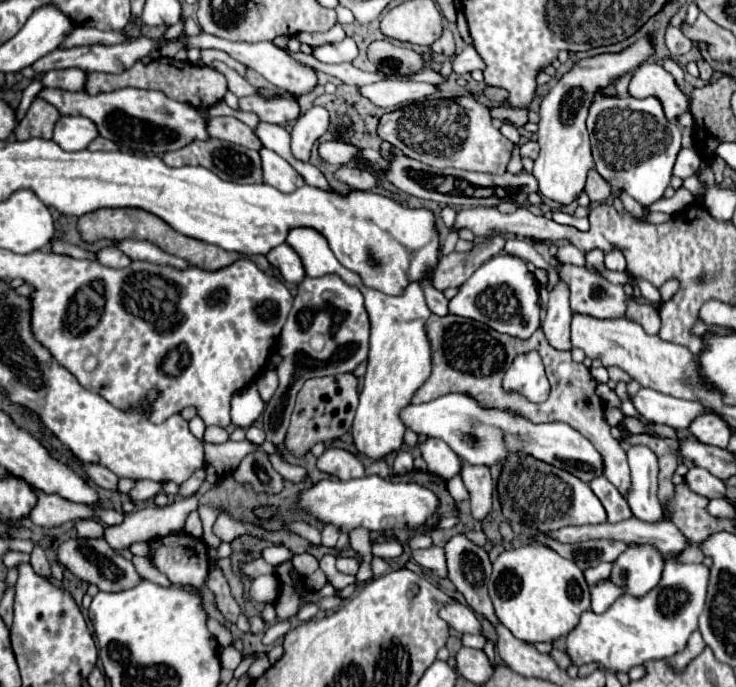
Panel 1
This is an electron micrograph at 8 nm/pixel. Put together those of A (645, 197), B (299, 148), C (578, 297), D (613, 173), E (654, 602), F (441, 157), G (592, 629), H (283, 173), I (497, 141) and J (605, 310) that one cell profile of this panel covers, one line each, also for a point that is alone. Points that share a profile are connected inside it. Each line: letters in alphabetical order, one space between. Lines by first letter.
A D
B
C J
E G
F I
H

